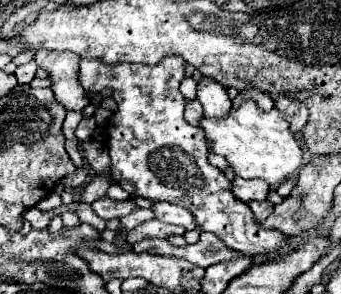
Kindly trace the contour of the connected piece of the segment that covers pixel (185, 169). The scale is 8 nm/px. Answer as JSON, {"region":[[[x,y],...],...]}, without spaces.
{"region":[[[168,55],[158,65],[132,65],[132,63],[108,65],[102,59],[88,59],[88,57],[80,59],[80,73],[78,73],[80,85],[86,91],[112,89],[112,97],[116,101],[116,111],[112,113],[108,123],[106,145],[112,159],[112,179],[116,183],[130,181],[134,185],[136,197],[144,197],[150,201],[168,201],[184,209],[190,209],[202,231],[216,233],[234,251],[242,251],[246,255],[288,253],[292,245],[286,243],[286,235],[272,229],[264,229],[254,219],[250,207],[232,195],[230,181],[224,177],[224,173],[208,163],[204,131],[200,127],[190,125],[184,119],[186,101],[178,91],[178,85],[184,79],[184,67],[186,67],[186,61],[180,55]]]}

